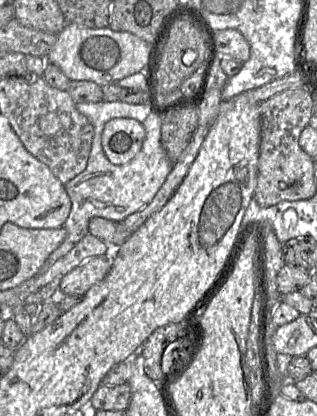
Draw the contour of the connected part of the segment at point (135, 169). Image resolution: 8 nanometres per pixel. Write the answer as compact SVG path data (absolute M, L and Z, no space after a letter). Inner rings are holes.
M101 101L77 103L76 107L93 126L94 136L91 152L86 169L64 184L72 204L69 216L63 225L67 235L60 246L50 254L40 273L65 256L82 238L89 234L91 218L101 217L113 222L120 222L149 204L173 167L173 163L161 144L163 116L151 111L148 104L136 105L122 101ZM114 118L133 118L143 124L146 132L140 151L124 165L112 164L102 147L104 127L108 121Z

